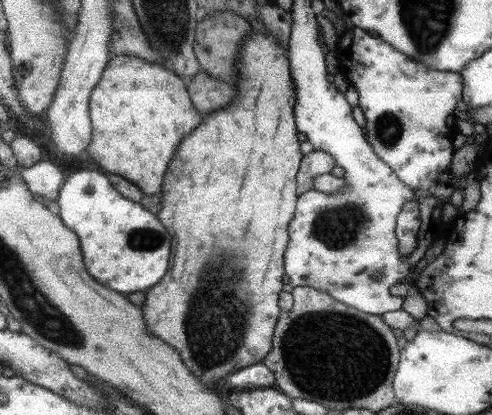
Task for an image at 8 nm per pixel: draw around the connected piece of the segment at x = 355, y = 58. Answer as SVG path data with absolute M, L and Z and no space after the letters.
M354 26L340 35L336 47L340 59L340 72L349 85L354 85L359 95L359 106L366 116L366 132L373 150L396 172L406 186L410 186L418 198L434 196L444 203L456 188L462 175L452 171L454 146L450 142L450 128L446 118L452 115L457 102L464 97L464 79L460 73L434 70L414 61L394 46L371 32Z

